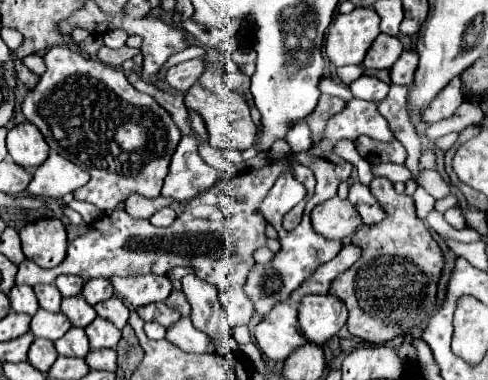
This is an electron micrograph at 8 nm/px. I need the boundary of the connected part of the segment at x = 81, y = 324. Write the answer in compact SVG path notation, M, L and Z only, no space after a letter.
M81 294L71 296L71 298L63 298L63 302L61 302L61 312L63 312L63 314L71 320L71 324L77 326L77 328L85 328L85 326L97 316L97 312L93 310L93 306L87 304Z

